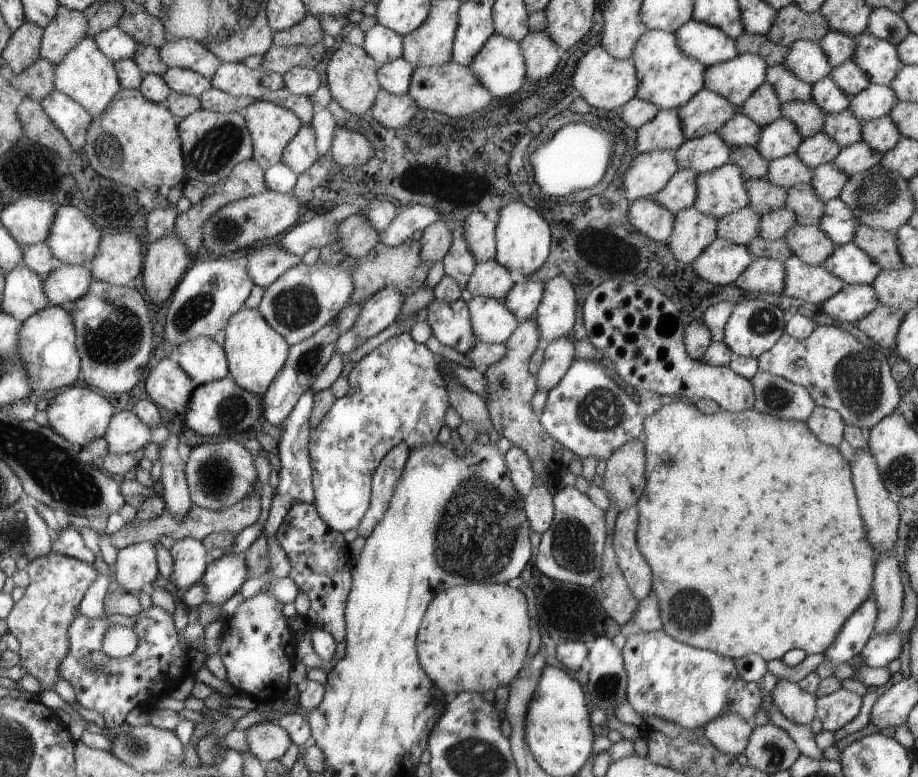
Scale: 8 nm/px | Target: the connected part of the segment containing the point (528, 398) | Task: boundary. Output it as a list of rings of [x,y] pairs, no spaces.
[[[535,318],[520,322],[518,328],[504,343],[507,347],[506,356],[497,363],[487,366],[483,373],[486,379],[486,388],[483,398],[485,400],[493,428],[499,436],[505,436],[514,447],[526,452],[533,466],[533,486],[541,487],[553,484],[559,487],[559,478],[566,470],[562,463],[564,446],[542,426],[539,415],[532,411],[532,398],[537,392],[537,379],[529,371],[529,360],[533,352],[541,344],[541,335]]]

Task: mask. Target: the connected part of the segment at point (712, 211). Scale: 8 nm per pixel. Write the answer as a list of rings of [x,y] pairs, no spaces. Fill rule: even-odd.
[[[726,163],[697,176],[697,200],[692,207],[702,214],[719,219],[746,207],[748,201],[745,178],[736,165]]]

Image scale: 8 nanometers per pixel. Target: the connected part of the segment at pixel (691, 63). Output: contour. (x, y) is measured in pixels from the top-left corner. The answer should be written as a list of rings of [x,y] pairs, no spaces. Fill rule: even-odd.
[[[648,29],[634,47],[631,59],[637,67],[639,82],[634,97],[655,104],[659,109],[679,108],[705,88],[705,70],[708,67],[688,58],[678,49],[674,33]]]

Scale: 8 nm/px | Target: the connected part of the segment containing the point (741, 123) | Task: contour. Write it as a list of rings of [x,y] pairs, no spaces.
[[[738,112],[725,125],[721,126],[718,134],[731,148],[754,147],[758,142],[761,130],[762,127]]]

